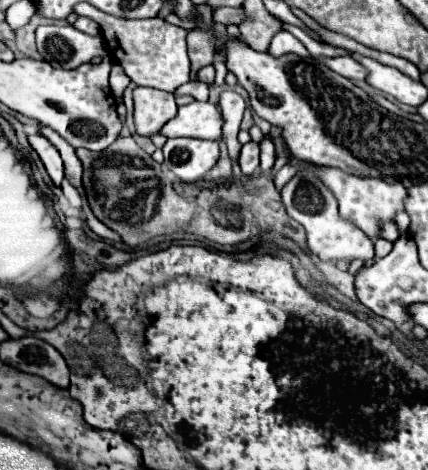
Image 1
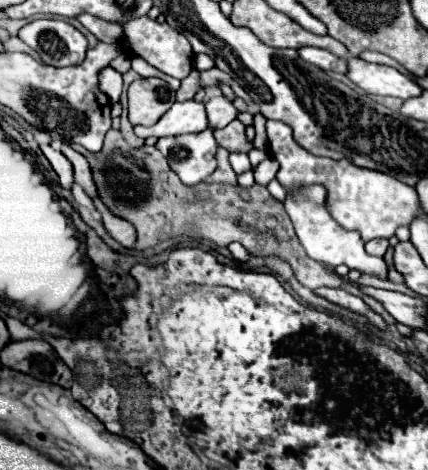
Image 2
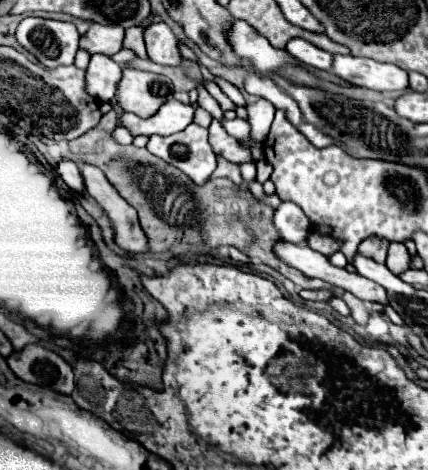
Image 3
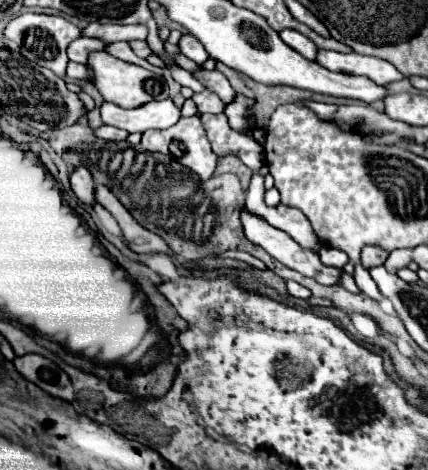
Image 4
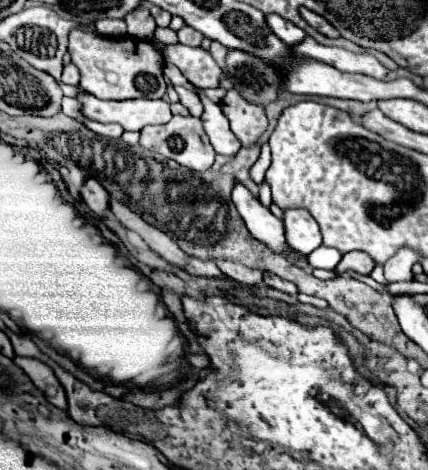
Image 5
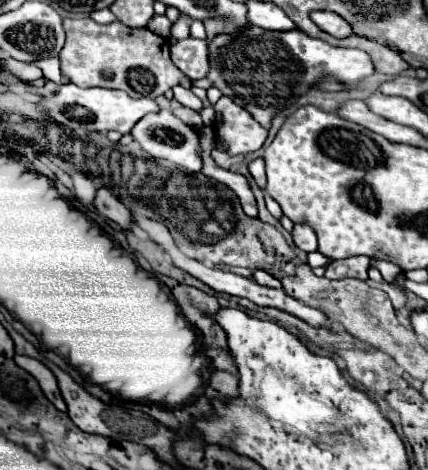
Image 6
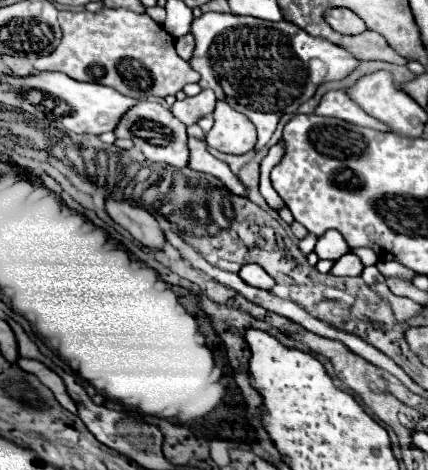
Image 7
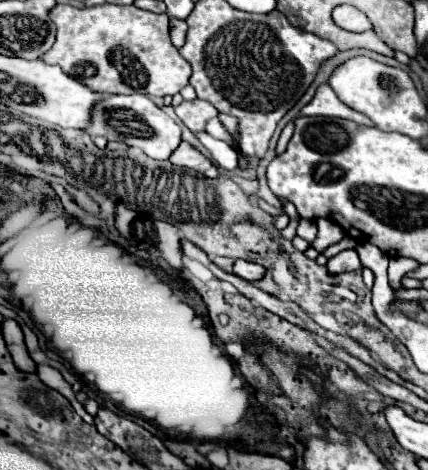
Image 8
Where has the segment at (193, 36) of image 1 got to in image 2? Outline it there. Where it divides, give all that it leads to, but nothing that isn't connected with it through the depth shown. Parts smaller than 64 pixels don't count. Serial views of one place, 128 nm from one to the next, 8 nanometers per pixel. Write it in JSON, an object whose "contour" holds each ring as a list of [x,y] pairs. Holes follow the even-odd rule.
{"contour":[[[192,70],[190,76],[186,76],[186,78],[182,80],[182,84],[180,84],[178,92],[176,92],[176,100],[192,100],[198,88],[200,88],[200,84],[198,84],[198,74]]]}

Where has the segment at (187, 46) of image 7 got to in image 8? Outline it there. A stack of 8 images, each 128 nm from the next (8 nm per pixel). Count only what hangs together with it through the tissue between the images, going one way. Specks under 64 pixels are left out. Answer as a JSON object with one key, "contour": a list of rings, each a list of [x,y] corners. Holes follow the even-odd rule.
{"contour":[[[172,20],[170,22],[170,38],[172,38],[172,44],[176,48],[180,48],[184,44],[184,36],[186,36],[186,22],[184,20]]]}

